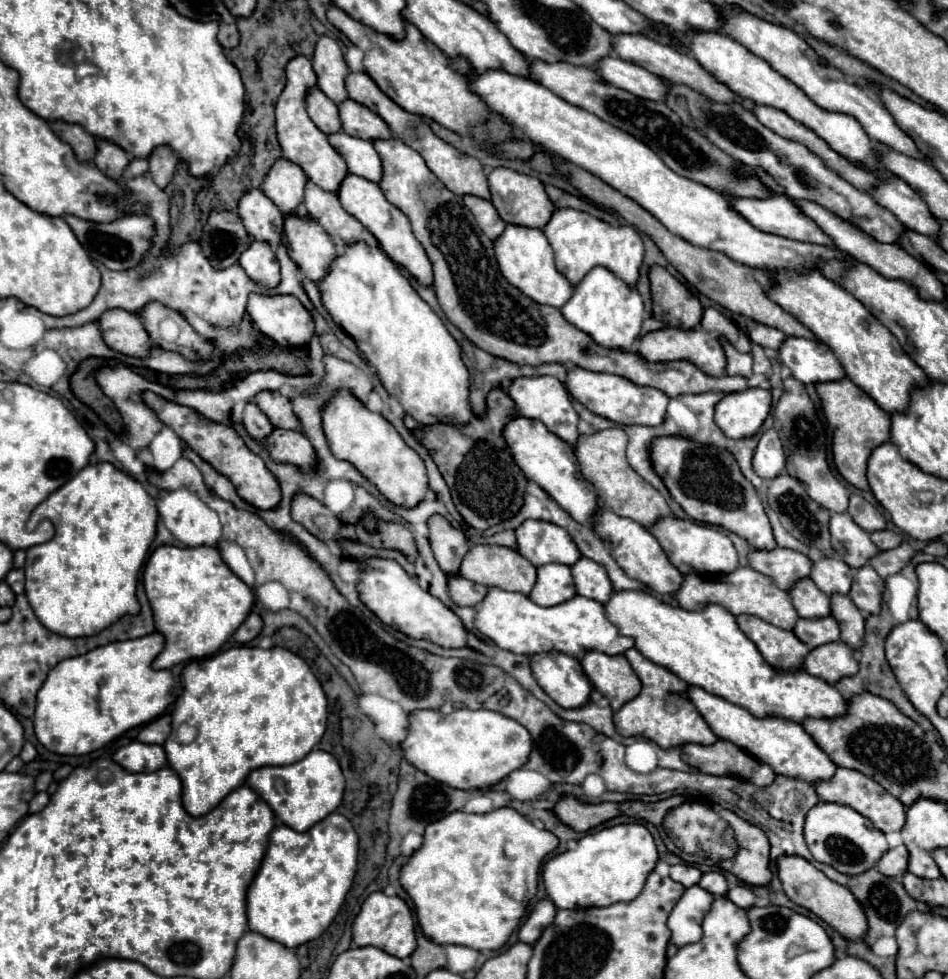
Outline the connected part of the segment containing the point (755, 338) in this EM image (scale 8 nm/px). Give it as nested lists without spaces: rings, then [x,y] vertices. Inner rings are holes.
[[[747,320],[747,336],[751,338],[751,342],[755,342],[763,348],[773,348],[773,350],[777,350],[781,346],[781,342],[787,338],[783,332],[771,328],[771,326],[759,324],[755,320]]]

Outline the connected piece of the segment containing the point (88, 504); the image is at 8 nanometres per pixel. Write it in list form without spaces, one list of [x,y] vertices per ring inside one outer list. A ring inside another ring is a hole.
[[[109,462],[87,464],[75,478],[71,478],[43,504],[39,504],[31,518],[37,520],[35,524],[51,520],[55,526],[55,536],[49,542],[27,548],[25,562],[25,596],[47,630],[67,638],[93,636],[121,616],[139,612],[135,584],[155,538],[157,508],[153,498],[137,480],[123,474]]]

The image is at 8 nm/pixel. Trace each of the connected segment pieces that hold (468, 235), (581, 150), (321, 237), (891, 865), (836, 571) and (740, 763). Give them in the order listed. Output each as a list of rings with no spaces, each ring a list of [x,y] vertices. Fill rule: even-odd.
[[[399,138],[375,140],[373,146],[383,160],[383,180],[379,186],[385,198],[411,220],[413,234],[433,264],[433,288],[445,316],[477,348],[521,366],[559,362],[591,372],[617,374],[629,378],[629,382],[637,386],[653,386],[669,398],[713,390],[729,394],[747,388],[743,376],[713,378],[703,374],[691,362],[651,364],[637,354],[597,346],[585,332],[571,326],[557,308],[533,302],[505,280],[493,254],[493,242],[481,232],[473,214],[465,208],[463,198],[443,186],[443,182],[427,168],[419,152],[405,146]]]
[[[451,58],[451,66],[459,74],[465,74],[465,78],[469,78],[469,90],[473,90],[473,94],[481,94],[493,114],[501,114],[505,122],[513,122],[519,134],[565,158],[567,162],[597,174],[597,178],[609,182],[609,186],[621,190],[621,194],[633,198],[637,204],[649,210],[667,230],[695,246],[723,252],[735,262],[753,268],[813,268],[815,260],[819,258],[847,256],[835,246],[825,248],[819,244],[803,244],[753,228],[743,216],[731,210],[729,200],[719,192],[709,190],[707,186],[701,186],[689,178],[681,178],[669,170],[661,158],[649,150],[649,146],[637,142],[637,138],[631,134],[601,122],[601,118],[595,114],[565,102],[539,82],[509,74],[505,70],[485,70],[479,74],[473,70],[467,58]]]
[[[285,216],[283,230],[293,262],[311,282],[321,282],[339,254],[329,234],[309,216]]]
[[[897,846],[891,848],[879,862],[877,862],[877,870],[889,878],[893,876],[903,876],[907,872],[907,864],[909,864],[909,852],[905,846]]]
[[[819,558],[819,560],[813,560],[811,580],[827,596],[849,594],[849,586],[853,584],[853,574],[855,574],[853,568],[849,568],[843,560]]]
[[[717,740],[711,746],[685,744],[681,748],[681,758],[689,766],[711,776],[731,774],[749,780],[755,786],[771,786],[775,780],[775,772],[767,764],[751,758],[745,750],[727,740]]]

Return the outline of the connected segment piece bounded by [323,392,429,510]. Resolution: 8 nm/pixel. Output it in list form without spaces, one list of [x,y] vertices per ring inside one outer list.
[[[339,392],[329,400],[329,404],[323,408],[323,430],[333,456],[351,462],[391,504],[411,510],[425,500],[429,478],[419,454],[403,442],[397,430],[393,430],[393,426],[381,414],[369,412],[355,396],[349,392]]]

